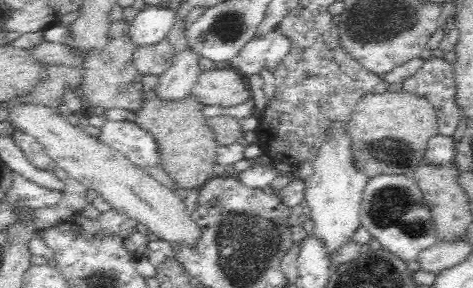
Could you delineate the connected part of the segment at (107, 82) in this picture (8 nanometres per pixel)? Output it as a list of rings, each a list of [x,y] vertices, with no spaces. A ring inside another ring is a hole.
[[[121,20],[111,25],[108,43],[99,55],[92,55],[84,63],[84,81],[79,87],[79,95],[85,104],[85,111],[96,107],[127,109],[138,111],[144,105],[142,75],[135,70],[132,63],[135,49],[129,38],[129,25]]]

